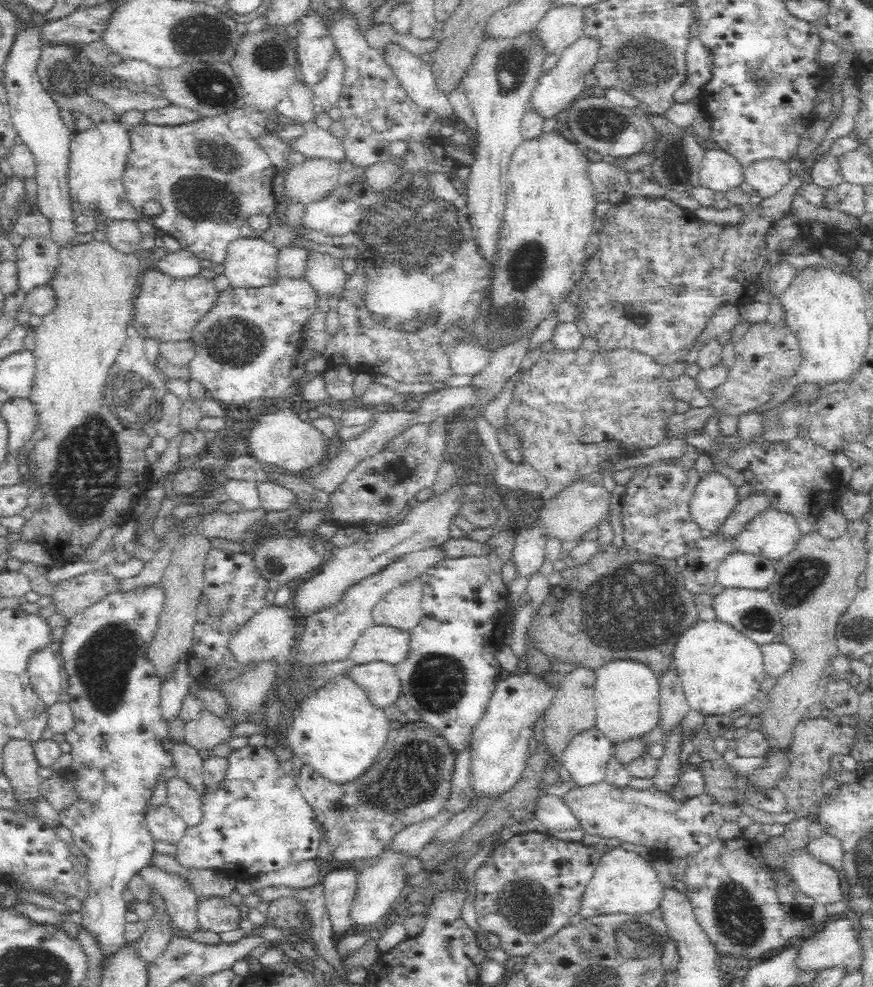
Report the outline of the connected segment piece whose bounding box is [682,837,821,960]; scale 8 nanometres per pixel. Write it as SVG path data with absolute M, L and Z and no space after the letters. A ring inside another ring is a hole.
M744 837L729 841L717 838L687 858L682 878L686 898L717 954L734 960L770 958L790 945L809 939L821 928L810 917L810 908L804 905L783 908L776 895L775 883L768 874L771 868L754 857L750 844L752 842Z

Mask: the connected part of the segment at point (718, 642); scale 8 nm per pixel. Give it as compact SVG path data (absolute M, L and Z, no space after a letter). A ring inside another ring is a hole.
M714 620L698 621L676 640L672 650L673 665L682 684L690 709L705 715L722 716L743 708L760 691L765 678L762 652L758 644L731 628Z

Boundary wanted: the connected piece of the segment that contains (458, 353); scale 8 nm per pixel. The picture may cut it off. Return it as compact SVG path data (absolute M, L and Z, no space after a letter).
M479 343L473 345L456 345L446 352L450 374L472 376L480 372L488 362L490 352L484 351Z

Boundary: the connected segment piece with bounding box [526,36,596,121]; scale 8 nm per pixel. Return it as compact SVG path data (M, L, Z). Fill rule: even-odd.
M580 37L569 49L559 55L559 61L553 69L544 72L536 80L536 86L530 92L526 110L540 116L544 121L554 118L558 112L566 109L576 96L587 93L588 87L584 83L584 76L590 73L595 60L596 43L592 39Z

